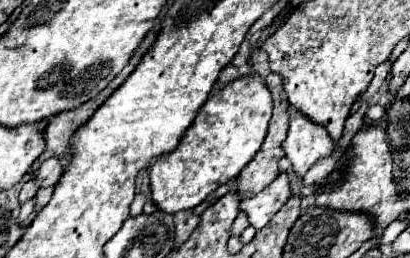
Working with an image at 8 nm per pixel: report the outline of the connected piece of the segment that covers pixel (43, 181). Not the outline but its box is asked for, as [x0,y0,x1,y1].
[35,159,61,189]

